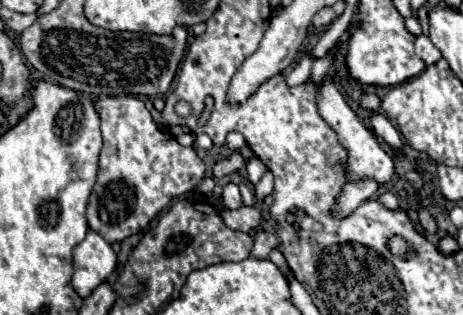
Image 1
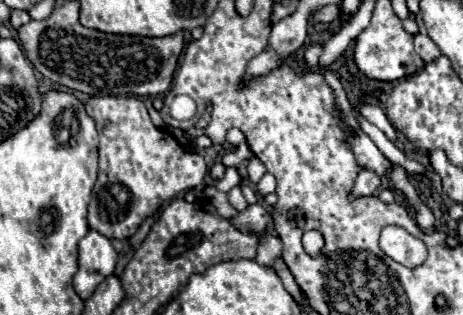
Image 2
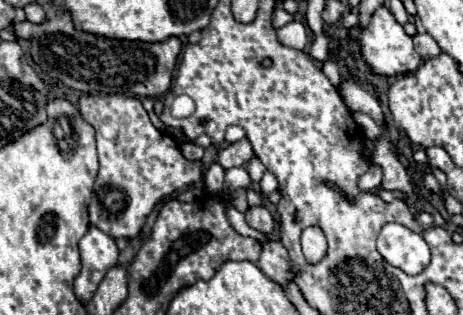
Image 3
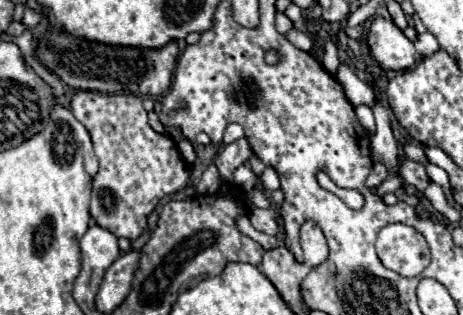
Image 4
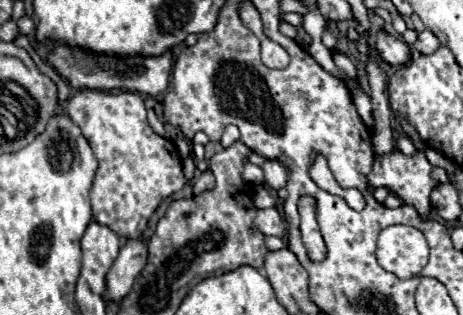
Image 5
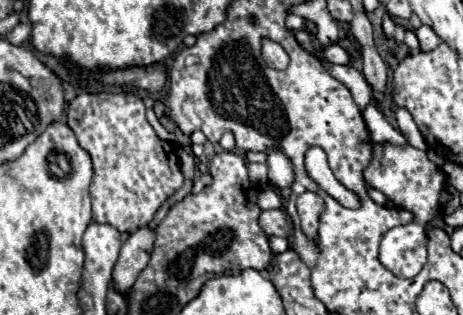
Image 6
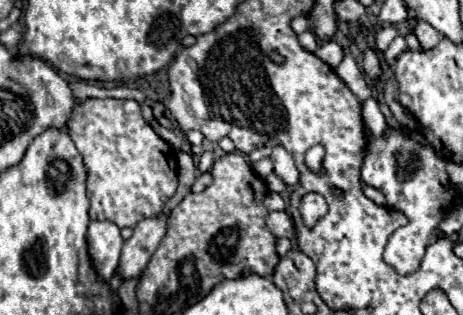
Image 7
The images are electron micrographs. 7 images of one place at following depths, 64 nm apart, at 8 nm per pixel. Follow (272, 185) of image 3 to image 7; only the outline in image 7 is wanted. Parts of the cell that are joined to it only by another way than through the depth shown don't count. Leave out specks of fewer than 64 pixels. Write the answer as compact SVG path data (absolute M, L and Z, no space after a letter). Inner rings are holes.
M274 146L270 158L276 164L274 174L278 174L288 186L294 186L300 180L300 172L298 172L298 168L294 164L294 158L292 158L292 154L284 146Z

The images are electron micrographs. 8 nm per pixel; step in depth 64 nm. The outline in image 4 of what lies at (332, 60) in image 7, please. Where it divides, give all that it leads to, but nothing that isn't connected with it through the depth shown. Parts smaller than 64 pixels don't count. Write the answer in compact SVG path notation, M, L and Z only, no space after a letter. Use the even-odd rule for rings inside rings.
M340 62L338 70L336 70L336 80L342 84L342 88L344 88L344 92L346 92L346 96L348 96L348 100L350 100L352 106L358 106L358 104L372 106L374 104L374 100L376 100L374 90L368 84L364 84L356 76L354 68L350 68L348 64Z

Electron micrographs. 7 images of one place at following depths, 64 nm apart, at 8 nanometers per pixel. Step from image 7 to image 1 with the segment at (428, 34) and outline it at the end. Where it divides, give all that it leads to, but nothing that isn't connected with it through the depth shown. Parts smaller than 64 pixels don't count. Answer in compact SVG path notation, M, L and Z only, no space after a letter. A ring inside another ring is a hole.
M418 36L416 38L416 54L426 62L426 66L430 66L430 64L434 64L436 60L442 58L440 50L430 42L428 36Z

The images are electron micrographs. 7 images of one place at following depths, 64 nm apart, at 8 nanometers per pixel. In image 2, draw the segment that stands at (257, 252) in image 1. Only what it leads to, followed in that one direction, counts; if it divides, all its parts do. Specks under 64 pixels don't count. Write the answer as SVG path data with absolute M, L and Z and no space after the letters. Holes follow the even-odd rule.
M264 234L260 236L260 244L258 244L258 256L256 262L268 268L274 268L274 262L282 258L282 242L278 236L270 236Z

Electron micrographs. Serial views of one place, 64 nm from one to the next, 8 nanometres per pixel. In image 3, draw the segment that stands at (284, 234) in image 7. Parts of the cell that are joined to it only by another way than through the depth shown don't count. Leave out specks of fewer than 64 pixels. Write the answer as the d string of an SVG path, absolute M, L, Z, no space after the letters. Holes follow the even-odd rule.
M264 206L248 208L248 212L246 212L244 216L246 216L246 222L248 222L252 228L256 228L256 230L260 230L260 232L264 232L264 234L270 234L270 232L274 230L274 226L276 226L270 210L264 208Z

